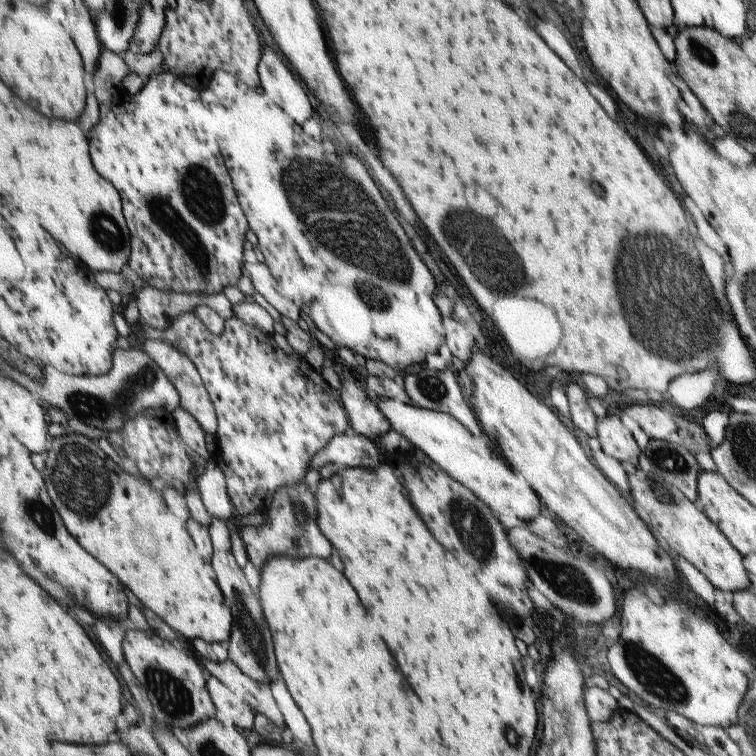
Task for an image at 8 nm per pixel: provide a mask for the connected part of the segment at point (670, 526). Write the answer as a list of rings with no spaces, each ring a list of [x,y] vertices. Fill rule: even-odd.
[[[640,468],[630,469],[629,494],[633,498],[636,510],[655,535],[664,541],[674,554],[684,557],[700,570],[715,589],[733,593],[750,587],[751,579],[746,566],[742,566],[742,556],[718,527],[705,514],[700,514],[676,486],[655,475],[652,475],[650,480],[650,476]]]

